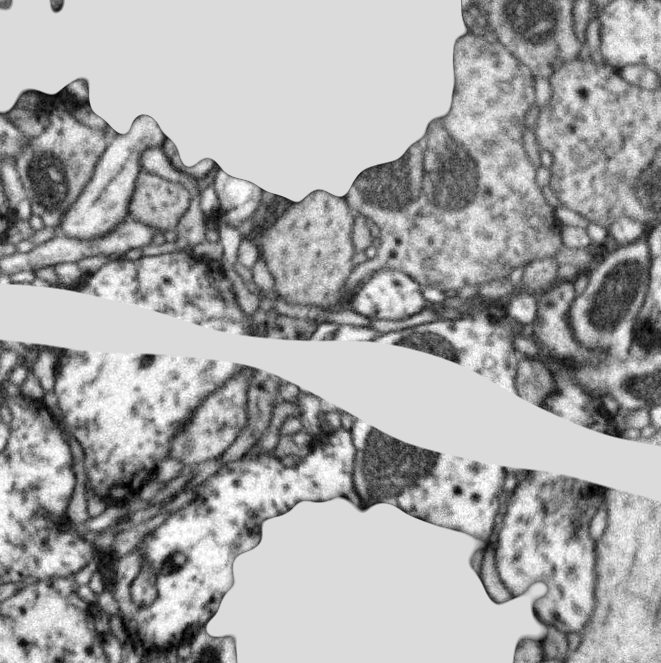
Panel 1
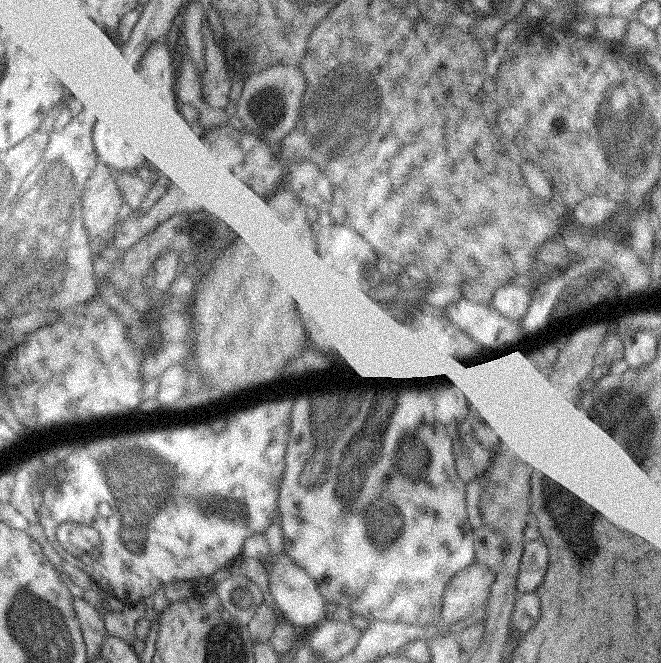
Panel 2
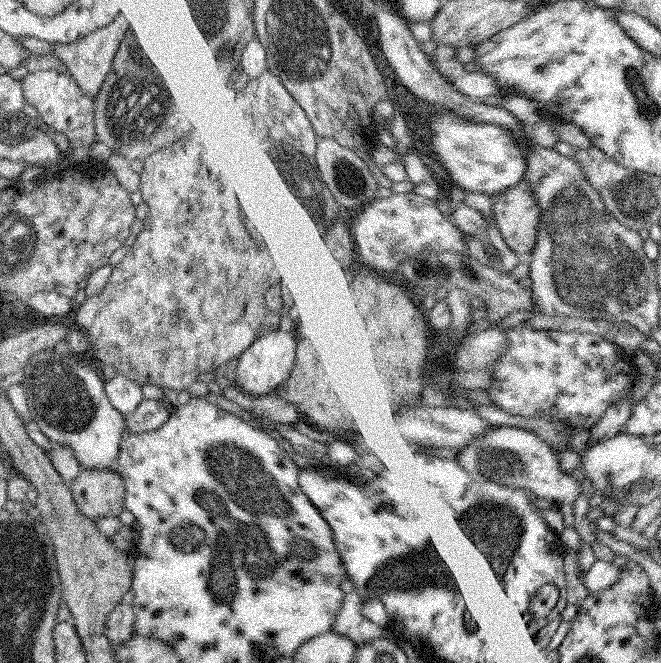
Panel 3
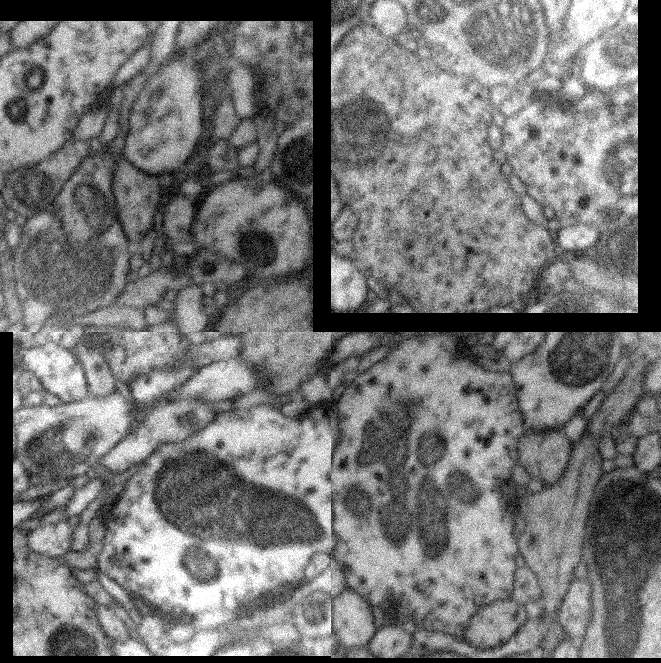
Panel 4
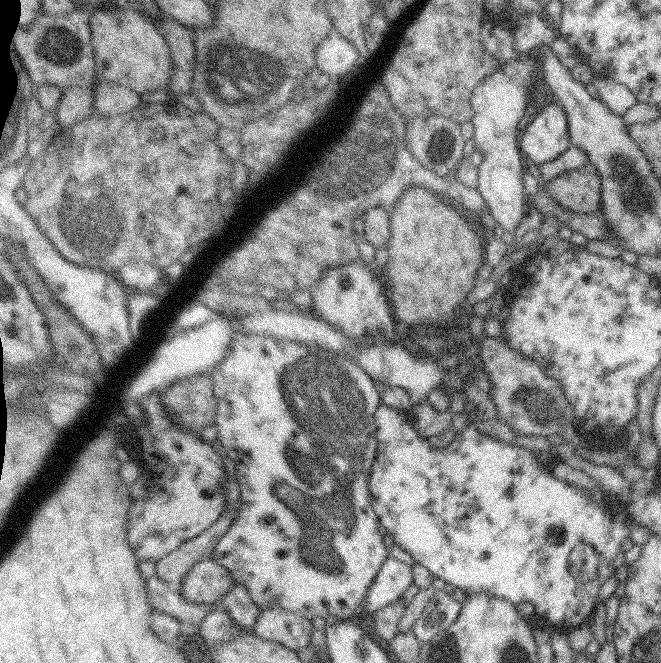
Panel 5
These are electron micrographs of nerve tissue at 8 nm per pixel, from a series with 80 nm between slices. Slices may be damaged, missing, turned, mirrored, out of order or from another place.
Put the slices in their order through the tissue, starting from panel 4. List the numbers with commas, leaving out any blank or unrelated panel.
4, 3, 2, 5, 1

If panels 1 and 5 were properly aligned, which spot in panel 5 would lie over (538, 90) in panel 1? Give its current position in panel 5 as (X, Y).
(238, 139)

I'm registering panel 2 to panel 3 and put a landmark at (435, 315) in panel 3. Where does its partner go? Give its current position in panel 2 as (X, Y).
(183, 289)

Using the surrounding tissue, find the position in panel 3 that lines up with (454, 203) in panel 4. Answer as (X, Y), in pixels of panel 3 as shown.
(178, 274)

